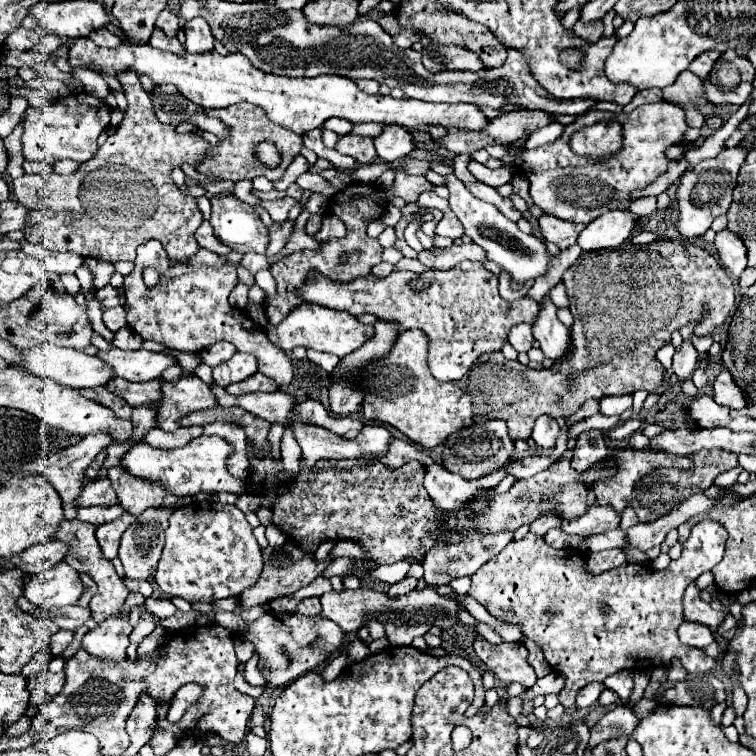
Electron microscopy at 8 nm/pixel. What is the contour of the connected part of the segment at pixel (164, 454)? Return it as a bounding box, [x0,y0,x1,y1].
[120,436,246,496]

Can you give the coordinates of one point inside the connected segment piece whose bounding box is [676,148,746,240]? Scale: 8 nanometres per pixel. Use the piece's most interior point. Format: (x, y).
(706, 192)

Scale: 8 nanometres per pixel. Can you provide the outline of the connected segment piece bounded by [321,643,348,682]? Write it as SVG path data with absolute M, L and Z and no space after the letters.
M345 643L340 649L339 656L330 661L321 672L322 678L324 678L326 682L336 679L341 674L342 670L348 666L348 654L346 648L347 644Z

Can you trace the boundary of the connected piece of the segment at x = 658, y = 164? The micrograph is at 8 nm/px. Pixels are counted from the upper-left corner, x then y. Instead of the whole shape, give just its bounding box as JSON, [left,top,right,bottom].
[522,100,690,224]

